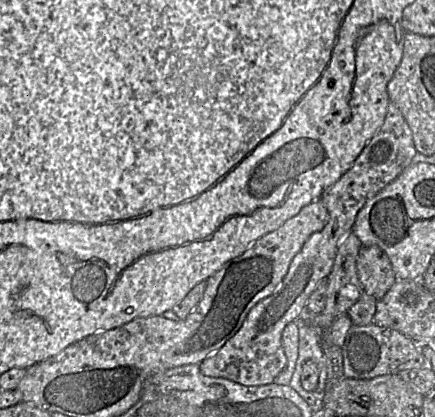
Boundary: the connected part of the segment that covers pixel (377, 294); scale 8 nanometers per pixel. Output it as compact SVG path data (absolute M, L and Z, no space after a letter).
M361 246L356 267L363 292L377 300L396 282L391 262L378 246Z

